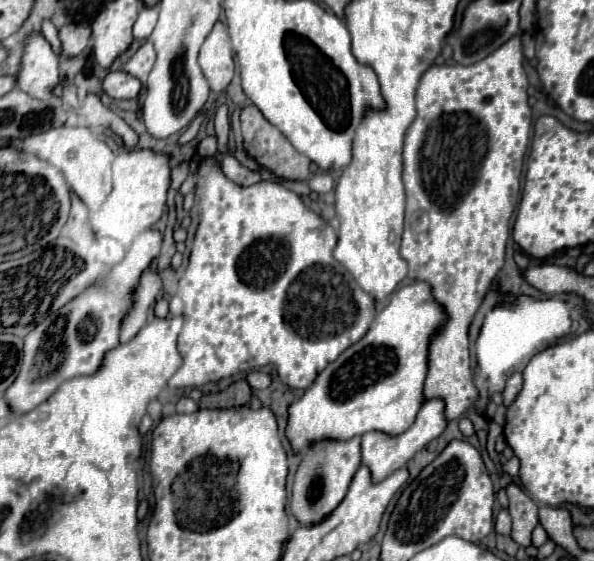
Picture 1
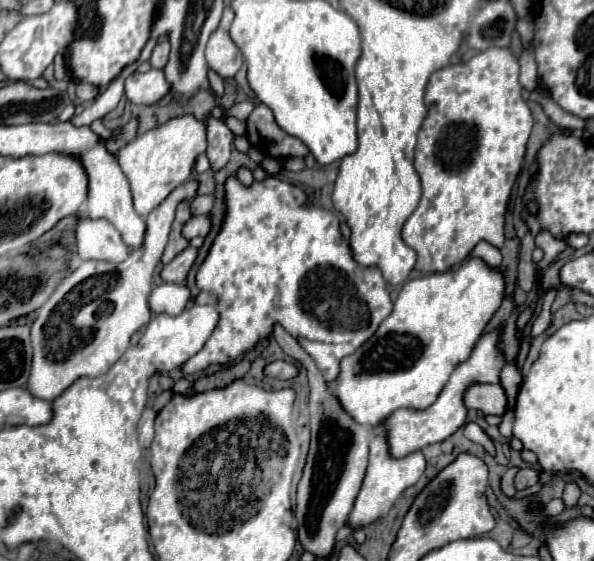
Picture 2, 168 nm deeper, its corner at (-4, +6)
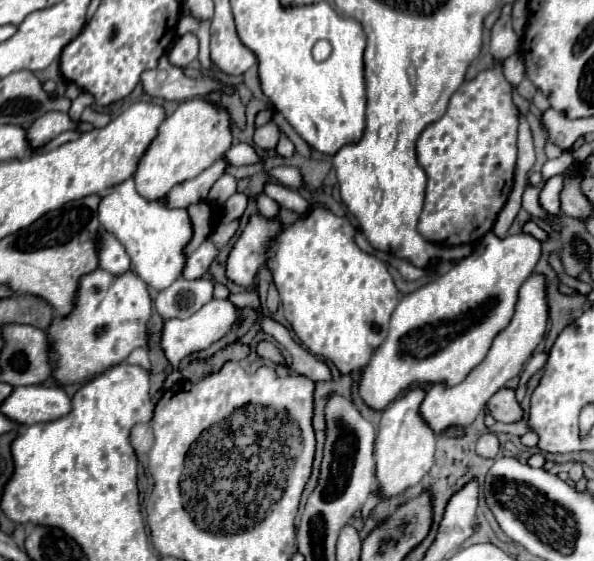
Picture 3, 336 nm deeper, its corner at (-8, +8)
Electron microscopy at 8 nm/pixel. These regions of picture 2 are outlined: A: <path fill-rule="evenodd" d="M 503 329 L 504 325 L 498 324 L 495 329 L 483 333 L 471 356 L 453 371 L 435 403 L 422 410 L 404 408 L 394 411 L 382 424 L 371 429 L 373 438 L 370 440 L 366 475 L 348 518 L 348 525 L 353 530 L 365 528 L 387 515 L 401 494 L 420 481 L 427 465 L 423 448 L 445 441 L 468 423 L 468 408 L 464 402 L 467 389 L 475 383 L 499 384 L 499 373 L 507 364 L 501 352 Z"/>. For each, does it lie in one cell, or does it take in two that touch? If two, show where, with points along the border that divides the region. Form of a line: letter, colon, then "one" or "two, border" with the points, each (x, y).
A: two, border (373, 435), (382, 432), (387, 440), (388, 451), (395, 457), (421, 450)

